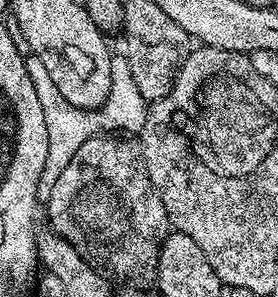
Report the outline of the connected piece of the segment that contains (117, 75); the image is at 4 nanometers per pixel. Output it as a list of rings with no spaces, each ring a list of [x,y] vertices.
[[[113,54],[111,59],[111,87],[107,99],[97,109],[82,109],[74,107],[66,101],[58,87],[54,87],[54,81],[42,61],[37,57],[27,56],[27,71],[36,85],[39,93],[39,101],[42,103],[42,113],[46,118],[47,155],[46,164],[42,175],[39,176],[38,199],[46,201],[54,187],[55,180],[59,178],[63,168],[70,163],[74,153],[82,147],[82,143],[102,133],[119,133],[122,135],[138,135],[144,129],[146,115],[148,114],[148,102],[142,97],[140,89],[134,82],[129,61],[125,54]]]

